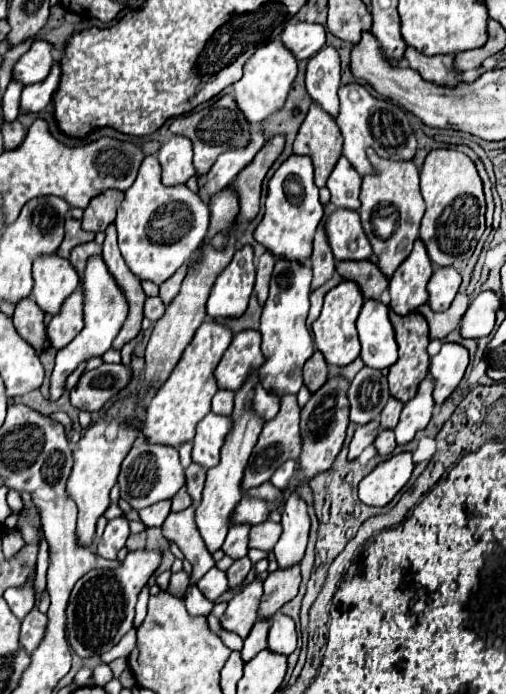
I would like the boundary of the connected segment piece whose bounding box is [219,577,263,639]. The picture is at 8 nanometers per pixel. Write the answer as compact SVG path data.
M255 577L241 593L237 593L229 601L225 615L219 619L221 625L227 631L233 631L245 639L249 635L253 623L257 621L261 597L263 597L263 581L259 577Z

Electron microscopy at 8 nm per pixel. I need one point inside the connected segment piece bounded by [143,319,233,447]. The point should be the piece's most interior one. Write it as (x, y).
(185, 398)

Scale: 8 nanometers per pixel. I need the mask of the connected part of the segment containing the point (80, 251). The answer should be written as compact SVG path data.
M89 241L89 243L81 243L77 245L73 251L71 251L71 265L77 269L77 273L83 277L83 263L87 259L87 255L95 255L95 253L101 253L101 245L97 245L95 241Z

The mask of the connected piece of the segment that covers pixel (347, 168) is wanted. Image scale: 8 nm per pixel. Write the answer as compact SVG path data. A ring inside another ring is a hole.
M341 157L327 179L327 187L331 191L331 203L343 209L359 209L359 189L361 175L351 167L347 157Z

